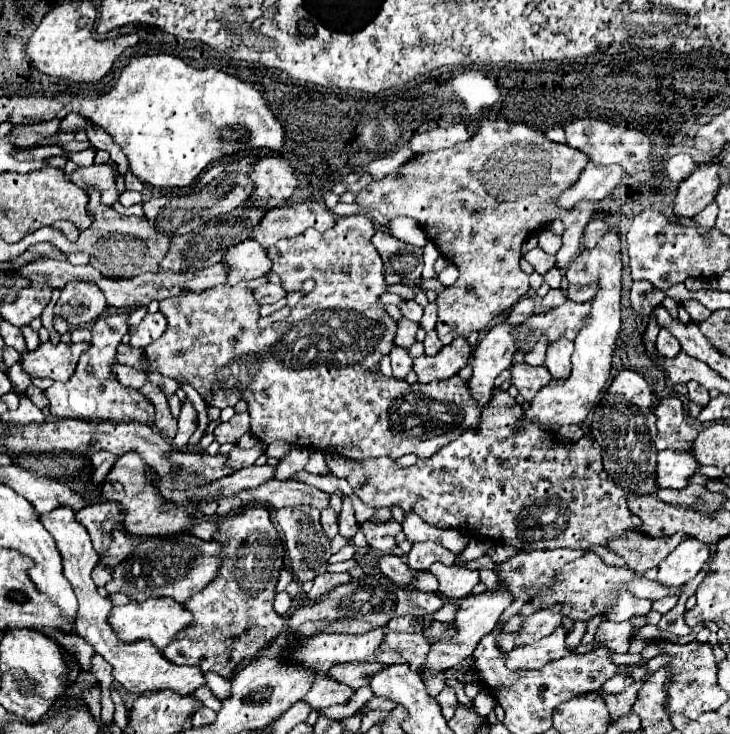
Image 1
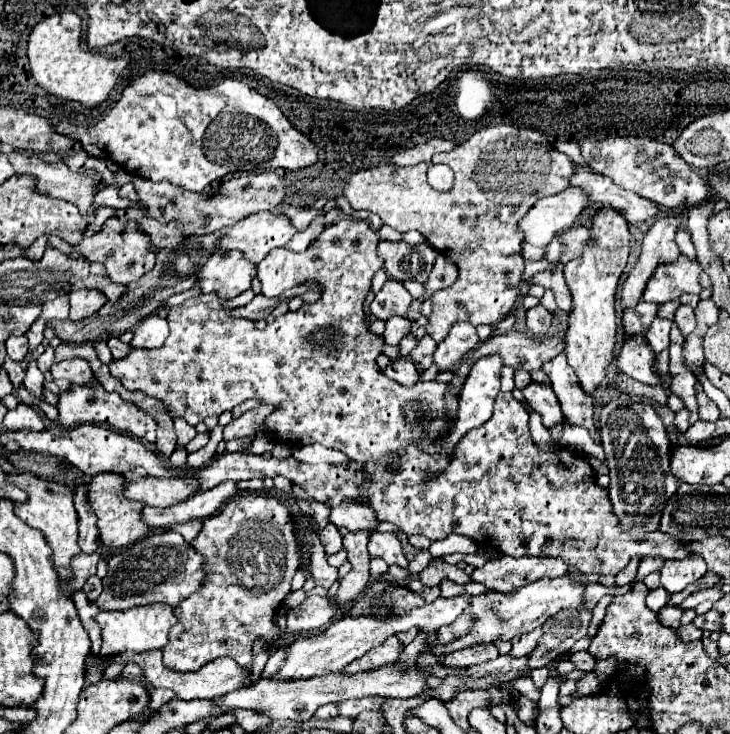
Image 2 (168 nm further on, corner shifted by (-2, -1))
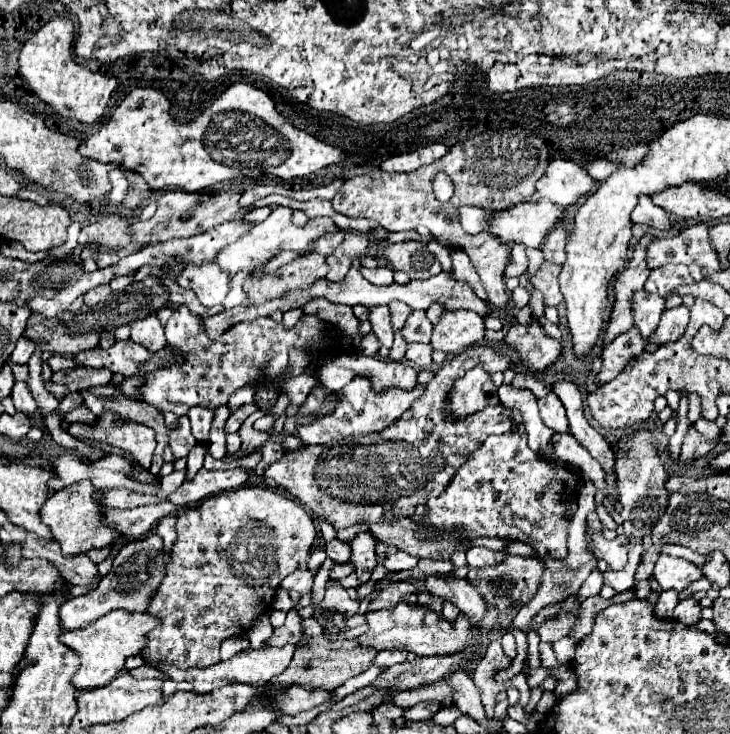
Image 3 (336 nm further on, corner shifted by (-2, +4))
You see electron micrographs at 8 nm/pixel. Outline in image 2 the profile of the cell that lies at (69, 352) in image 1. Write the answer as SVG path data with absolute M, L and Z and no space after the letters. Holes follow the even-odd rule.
M66 359L60 363L52 365L52 377L54 379L68 379L74 385L84 385L84 383L94 383L94 373L84 359Z

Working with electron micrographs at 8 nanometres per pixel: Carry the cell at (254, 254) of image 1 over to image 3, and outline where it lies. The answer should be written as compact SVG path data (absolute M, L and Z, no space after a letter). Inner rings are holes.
M202 262L200 266L186 266L176 278L182 288L190 288L202 306L222 304L230 292L230 274L226 274L216 262Z

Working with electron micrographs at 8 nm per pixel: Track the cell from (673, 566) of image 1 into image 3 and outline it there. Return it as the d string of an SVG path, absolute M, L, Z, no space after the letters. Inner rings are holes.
M662 554L654 566L654 578L662 586L662 590L682 592L690 582L702 578L702 572L696 564L684 558L672 558Z

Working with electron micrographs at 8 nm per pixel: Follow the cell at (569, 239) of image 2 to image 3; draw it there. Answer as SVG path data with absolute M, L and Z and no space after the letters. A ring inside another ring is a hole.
M554 228L548 236L546 242L542 246L546 260L556 262L556 264L564 264L566 262L566 244L568 244L568 234L564 228Z

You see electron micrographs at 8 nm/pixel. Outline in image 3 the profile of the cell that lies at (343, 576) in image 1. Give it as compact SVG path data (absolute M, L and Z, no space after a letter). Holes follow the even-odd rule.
M292 608L288 612L286 624L276 628L274 634L268 638L268 646L284 646L284 644L298 644L300 638L304 636L304 628L302 628L302 616L298 614L296 608Z

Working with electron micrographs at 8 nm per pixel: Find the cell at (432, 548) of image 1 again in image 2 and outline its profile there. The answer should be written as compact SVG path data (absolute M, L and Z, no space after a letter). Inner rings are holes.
M434 559L434 561L428 565L428 569L424 569L418 577L420 577L420 581L422 581L426 587L436 587L436 585L440 585L444 579L450 579L450 581L454 581L454 583L458 583L458 585L466 585L466 583L472 581L462 569L458 569L456 565L448 565L448 563L444 563L442 559Z

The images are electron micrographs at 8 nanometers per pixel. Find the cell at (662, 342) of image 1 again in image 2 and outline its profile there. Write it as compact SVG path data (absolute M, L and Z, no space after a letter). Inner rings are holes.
M654 317L648 333L646 333L646 339L648 339L648 345L660 353L664 349L668 349L670 345L670 327L672 327L672 321L670 319L662 319L662 317Z

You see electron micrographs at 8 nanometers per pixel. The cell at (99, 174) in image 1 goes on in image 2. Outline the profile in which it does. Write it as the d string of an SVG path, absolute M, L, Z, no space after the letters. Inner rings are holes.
M8 153L6 155L10 165L14 167L16 175L30 175L34 181L36 181L36 191L42 193L42 195L50 195L50 197L56 197L56 199L64 199L64 201L70 201L74 205L78 205L82 217L86 221L92 221L94 215L88 215L88 209L94 201L94 195L96 195L96 187L98 187L98 181L90 175L90 173L72 173L62 161L56 161L56 163L46 163L38 157L26 157L22 153Z

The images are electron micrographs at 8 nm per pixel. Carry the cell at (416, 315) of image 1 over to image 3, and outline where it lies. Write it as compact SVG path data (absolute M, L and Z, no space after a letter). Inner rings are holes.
M378 266L376 270L362 268L360 272L362 272L362 276L364 276L366 280L370 280L372 284L378 284L378 286L388 286L388 284L394 282L394 280L392 280L392 270L386 268L386 266Z

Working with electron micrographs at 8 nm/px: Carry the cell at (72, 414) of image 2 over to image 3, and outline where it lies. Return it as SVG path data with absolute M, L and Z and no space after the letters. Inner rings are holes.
M104 410L104 414L96 420L94 426L72 422L68 432L74 438L92 438L110 446L118 446L132 454L132 458L142 466L150 468L152 454L156 448L154 430L150 426L138 422L124 422L112 410Z

